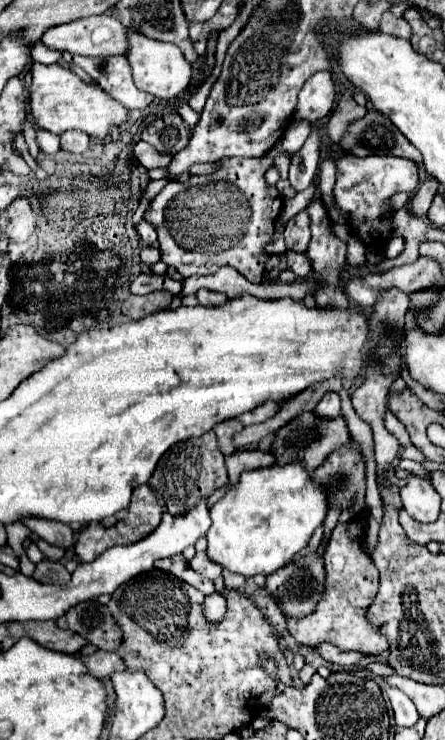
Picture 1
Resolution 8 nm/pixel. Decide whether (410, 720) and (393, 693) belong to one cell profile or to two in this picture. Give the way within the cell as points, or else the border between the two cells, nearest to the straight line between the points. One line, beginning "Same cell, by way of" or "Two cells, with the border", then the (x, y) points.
Same cell, by way of (411, 713)

